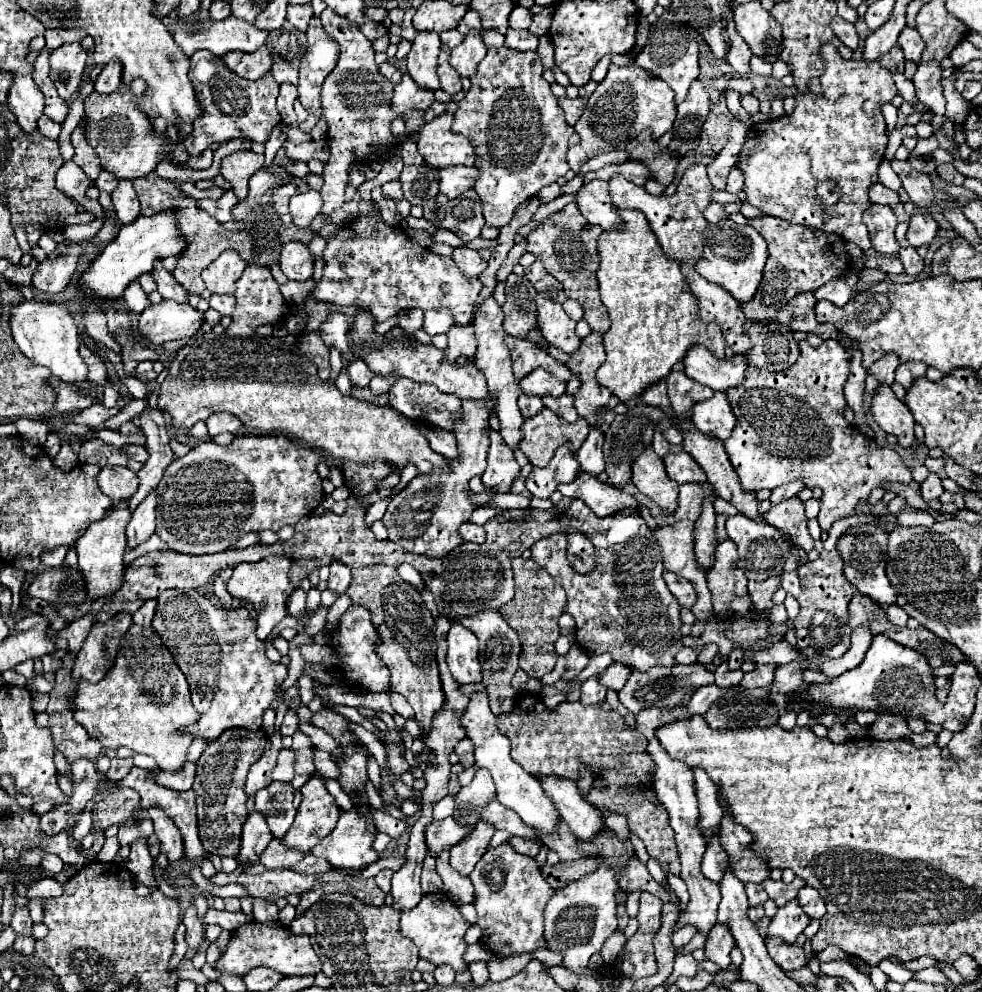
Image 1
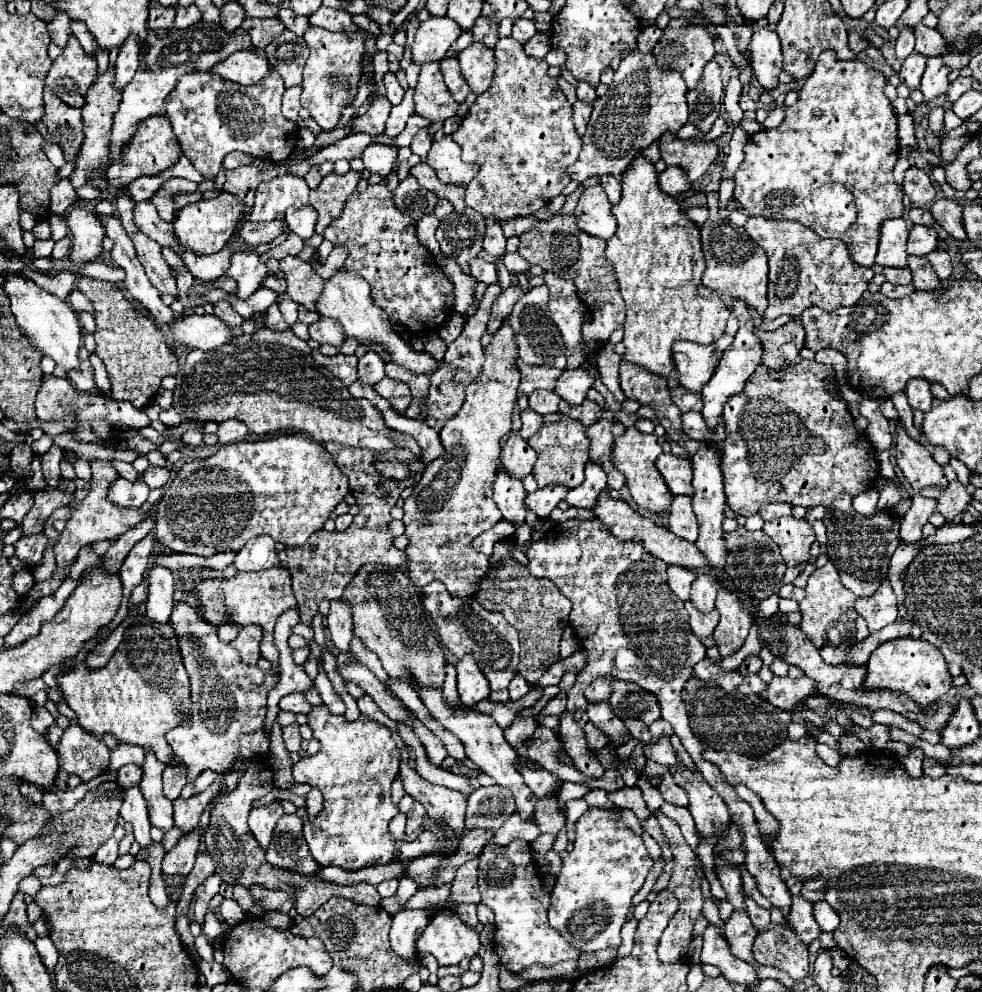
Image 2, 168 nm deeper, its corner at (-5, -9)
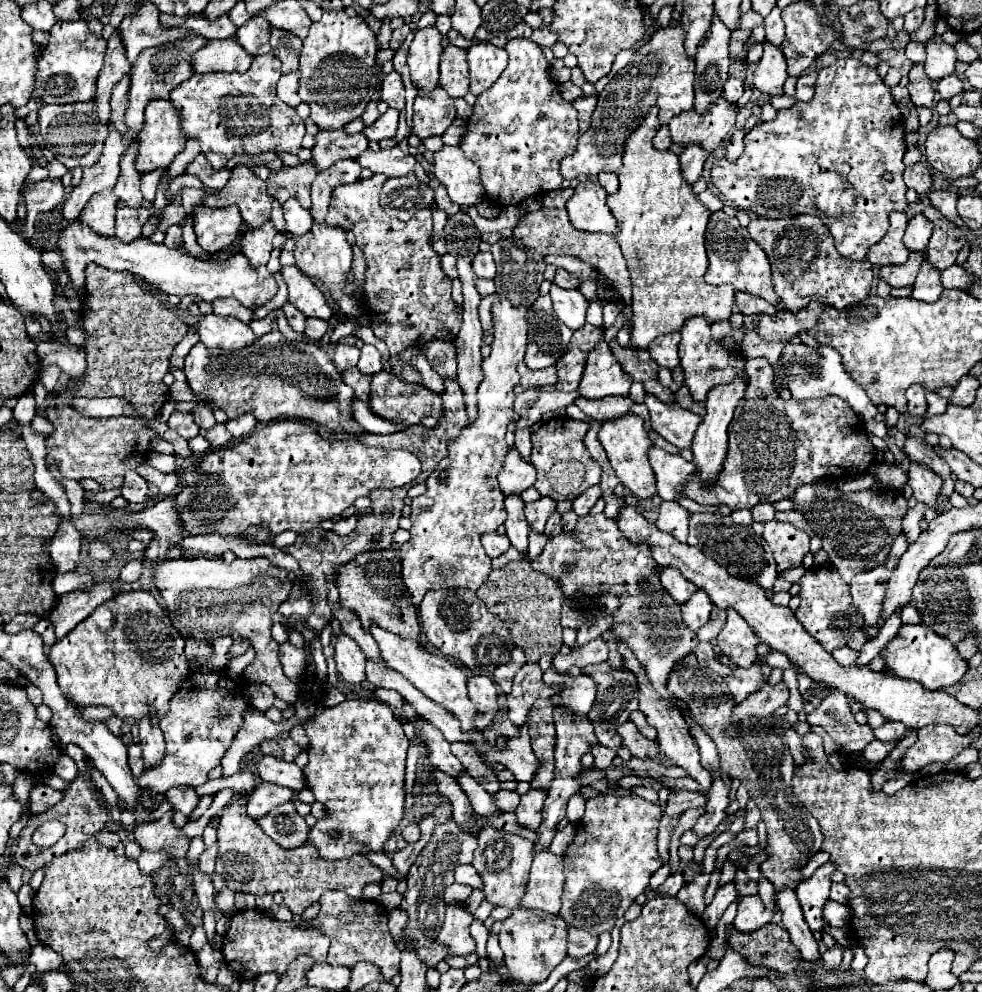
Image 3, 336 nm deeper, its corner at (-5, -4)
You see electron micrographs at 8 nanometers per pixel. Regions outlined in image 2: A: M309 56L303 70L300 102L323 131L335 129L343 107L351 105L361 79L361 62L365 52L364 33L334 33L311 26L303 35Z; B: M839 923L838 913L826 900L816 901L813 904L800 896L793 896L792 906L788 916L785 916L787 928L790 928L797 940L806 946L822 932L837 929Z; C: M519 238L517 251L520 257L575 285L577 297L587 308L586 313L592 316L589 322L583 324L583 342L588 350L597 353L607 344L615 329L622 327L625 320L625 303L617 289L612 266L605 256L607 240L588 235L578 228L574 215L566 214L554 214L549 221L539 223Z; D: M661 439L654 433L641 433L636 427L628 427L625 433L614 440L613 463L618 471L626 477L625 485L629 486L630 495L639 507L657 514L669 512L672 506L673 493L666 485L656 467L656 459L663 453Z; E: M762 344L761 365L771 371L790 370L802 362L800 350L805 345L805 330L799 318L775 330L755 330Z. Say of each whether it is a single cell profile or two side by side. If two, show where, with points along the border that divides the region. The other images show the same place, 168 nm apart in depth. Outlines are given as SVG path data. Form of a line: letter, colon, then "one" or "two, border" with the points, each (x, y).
A: one
B: two, border (813, 904), (813, 917), (819, 928), (823, 931)
C: one
D: one
E: one

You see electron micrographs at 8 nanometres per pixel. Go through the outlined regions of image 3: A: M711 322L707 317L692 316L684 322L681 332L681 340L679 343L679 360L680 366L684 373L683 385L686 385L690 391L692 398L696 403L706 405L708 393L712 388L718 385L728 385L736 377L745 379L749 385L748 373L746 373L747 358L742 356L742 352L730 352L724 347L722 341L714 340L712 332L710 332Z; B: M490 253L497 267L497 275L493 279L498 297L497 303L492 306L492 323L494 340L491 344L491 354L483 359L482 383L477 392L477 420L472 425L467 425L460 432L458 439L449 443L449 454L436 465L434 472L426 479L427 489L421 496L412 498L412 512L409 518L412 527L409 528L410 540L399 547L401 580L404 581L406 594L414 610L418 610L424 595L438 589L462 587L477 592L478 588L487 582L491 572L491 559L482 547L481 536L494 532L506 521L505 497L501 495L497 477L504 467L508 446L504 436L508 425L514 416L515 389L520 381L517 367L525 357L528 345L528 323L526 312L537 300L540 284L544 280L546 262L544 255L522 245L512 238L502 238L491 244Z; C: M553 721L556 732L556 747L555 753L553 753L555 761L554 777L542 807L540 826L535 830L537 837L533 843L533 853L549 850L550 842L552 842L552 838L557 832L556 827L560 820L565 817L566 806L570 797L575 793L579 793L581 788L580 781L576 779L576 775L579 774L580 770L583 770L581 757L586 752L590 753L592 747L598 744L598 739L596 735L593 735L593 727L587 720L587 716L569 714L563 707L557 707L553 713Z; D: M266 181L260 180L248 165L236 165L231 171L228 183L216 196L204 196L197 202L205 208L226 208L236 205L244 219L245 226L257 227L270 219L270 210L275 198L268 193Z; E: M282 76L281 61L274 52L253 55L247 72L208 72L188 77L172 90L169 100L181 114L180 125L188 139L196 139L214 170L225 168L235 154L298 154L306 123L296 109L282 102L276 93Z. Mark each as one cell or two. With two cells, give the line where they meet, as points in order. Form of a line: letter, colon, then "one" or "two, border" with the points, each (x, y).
A: one
B: one
C: one
D: one
E: one

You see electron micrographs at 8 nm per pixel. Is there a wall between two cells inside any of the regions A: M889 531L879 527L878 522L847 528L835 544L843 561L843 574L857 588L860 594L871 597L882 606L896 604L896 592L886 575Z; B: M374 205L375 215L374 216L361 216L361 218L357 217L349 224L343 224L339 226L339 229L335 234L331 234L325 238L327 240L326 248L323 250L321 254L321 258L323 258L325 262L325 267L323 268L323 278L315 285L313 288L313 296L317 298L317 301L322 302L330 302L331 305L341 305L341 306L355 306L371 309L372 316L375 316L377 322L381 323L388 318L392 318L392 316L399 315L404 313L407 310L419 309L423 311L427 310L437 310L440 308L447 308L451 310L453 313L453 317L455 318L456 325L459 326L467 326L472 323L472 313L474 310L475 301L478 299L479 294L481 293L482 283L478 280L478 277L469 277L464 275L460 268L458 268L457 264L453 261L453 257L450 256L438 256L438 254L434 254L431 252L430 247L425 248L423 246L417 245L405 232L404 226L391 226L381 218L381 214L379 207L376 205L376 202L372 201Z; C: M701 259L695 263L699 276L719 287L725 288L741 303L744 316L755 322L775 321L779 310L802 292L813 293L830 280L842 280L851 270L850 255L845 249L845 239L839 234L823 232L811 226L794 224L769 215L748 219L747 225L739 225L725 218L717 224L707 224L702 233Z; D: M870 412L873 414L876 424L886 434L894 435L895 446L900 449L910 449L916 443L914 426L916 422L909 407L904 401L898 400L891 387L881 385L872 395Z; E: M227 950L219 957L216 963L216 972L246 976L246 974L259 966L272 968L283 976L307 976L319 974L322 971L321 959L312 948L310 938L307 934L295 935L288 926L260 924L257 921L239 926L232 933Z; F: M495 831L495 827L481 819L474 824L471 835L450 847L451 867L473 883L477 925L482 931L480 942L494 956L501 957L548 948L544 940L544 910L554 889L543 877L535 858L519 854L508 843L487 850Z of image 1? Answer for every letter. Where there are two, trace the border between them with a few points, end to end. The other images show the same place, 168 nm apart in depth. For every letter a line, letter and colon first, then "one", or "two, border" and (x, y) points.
A: one
B: one
C: two, border (747, 225), (764, 240), (767, 256), (755, 293), (741, 303)
D: one
E: one
F: two, border (487, 850), (476, 862), (468, 877)

